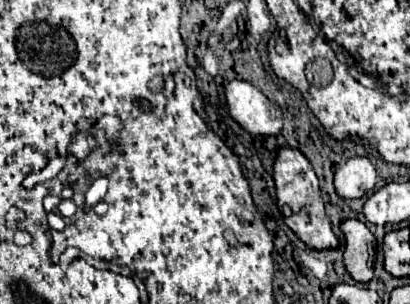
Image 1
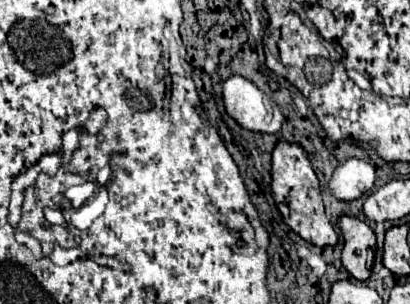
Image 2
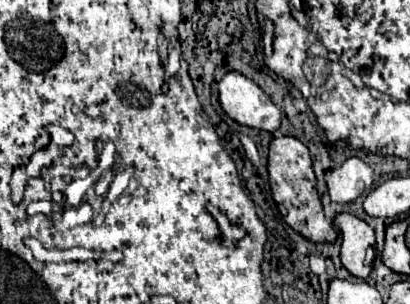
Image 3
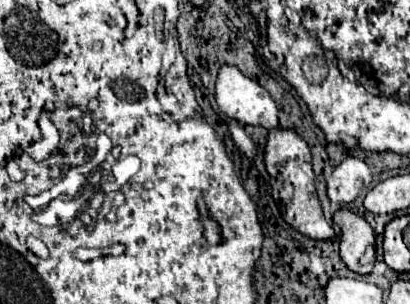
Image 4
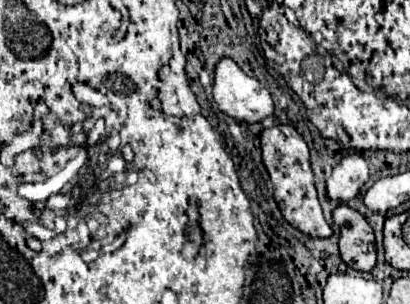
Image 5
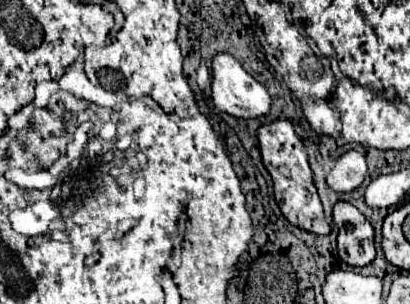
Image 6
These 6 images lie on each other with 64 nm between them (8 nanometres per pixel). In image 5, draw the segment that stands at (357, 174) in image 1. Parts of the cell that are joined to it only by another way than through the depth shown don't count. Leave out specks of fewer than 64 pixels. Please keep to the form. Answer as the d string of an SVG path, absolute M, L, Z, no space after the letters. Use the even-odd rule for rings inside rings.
M350 154L340 160L328 178L328 196L334 202L352 200L368 182L370 170L360 154Z

